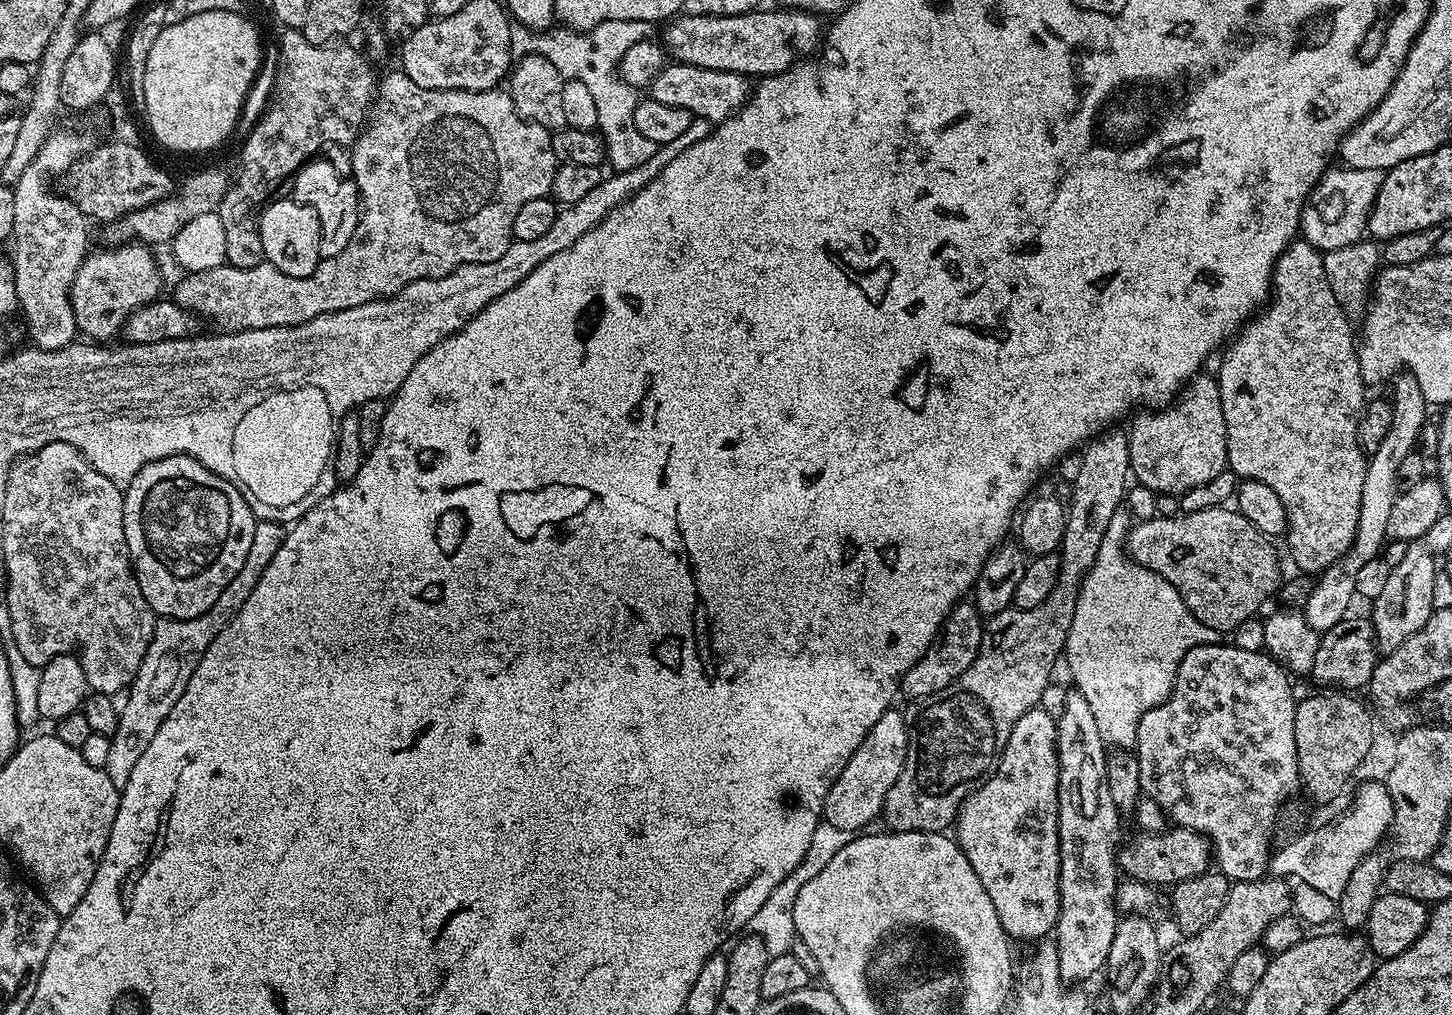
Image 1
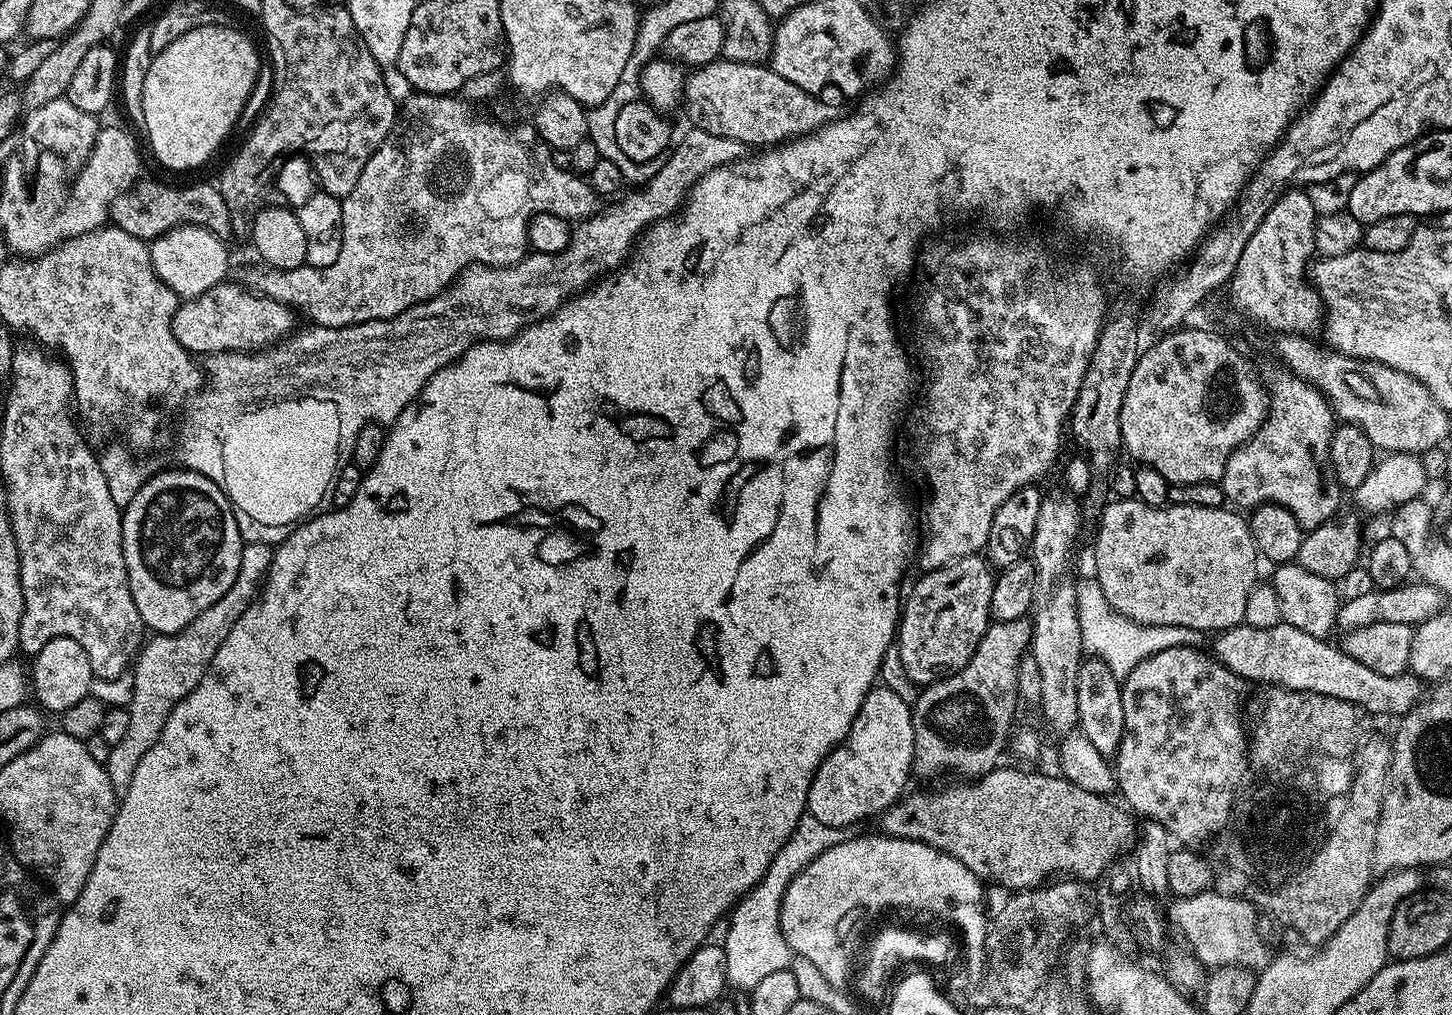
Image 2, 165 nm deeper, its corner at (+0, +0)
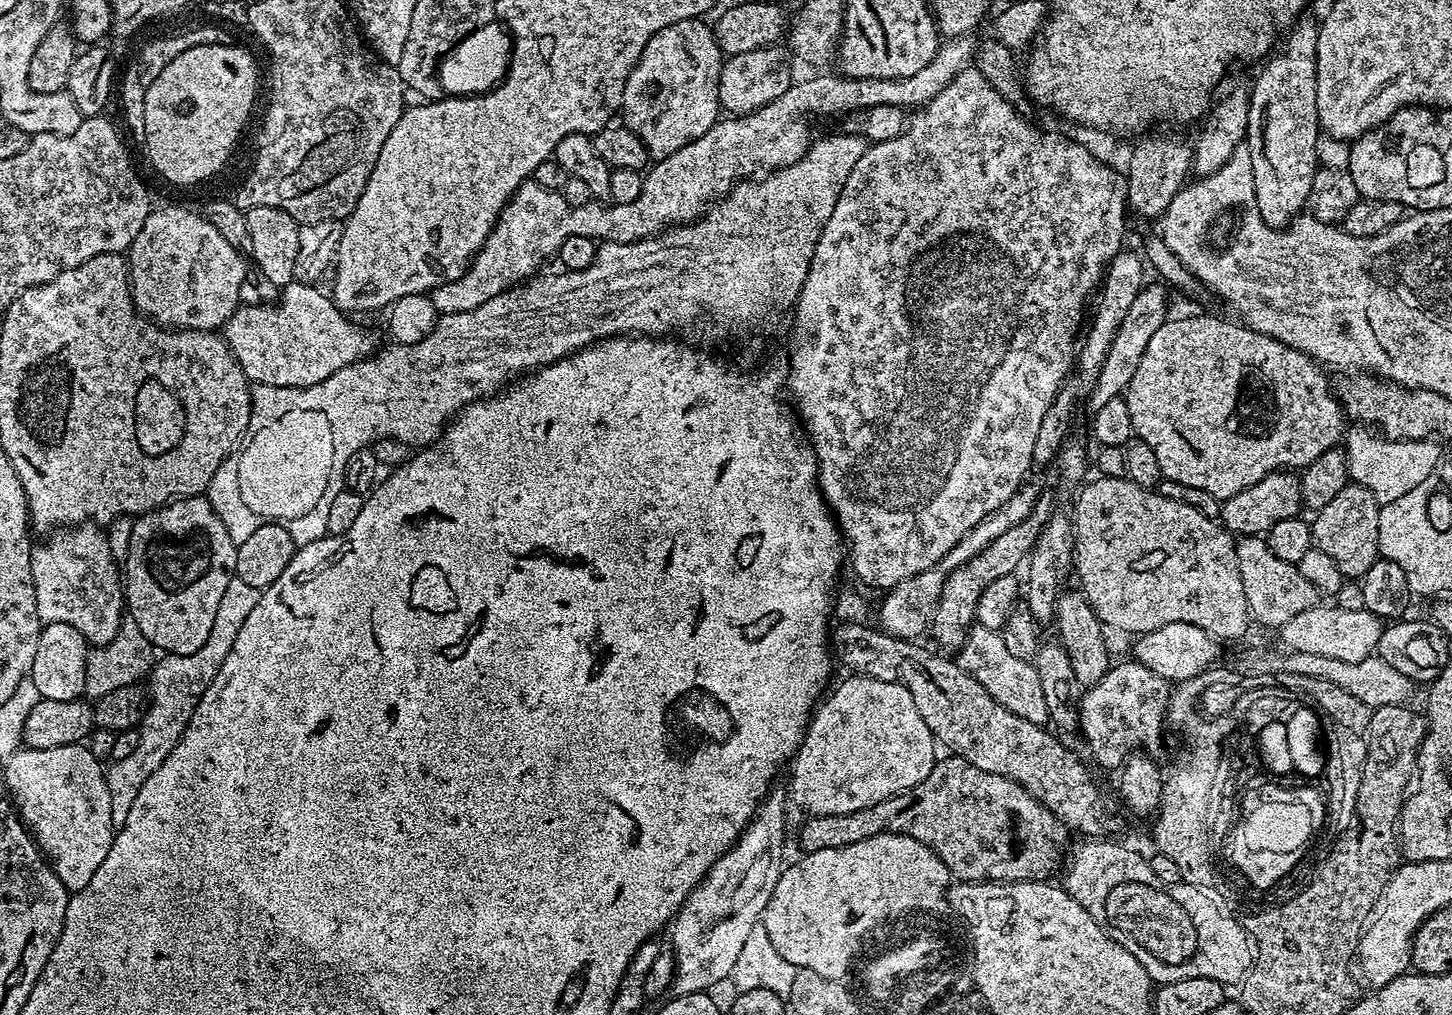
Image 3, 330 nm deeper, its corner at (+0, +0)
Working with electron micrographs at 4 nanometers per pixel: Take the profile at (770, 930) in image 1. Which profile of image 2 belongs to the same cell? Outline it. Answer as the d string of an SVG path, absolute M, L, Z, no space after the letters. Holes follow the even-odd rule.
M807 814L800 819L798 826L794 826L794 834L790 834L782 850L774 854L774 862L770 862L766 874L762 874L760 881L737 900L735 908L727 917L728 933L722 937L722 943L726 954L726 974L733 989L750 990L769 974L792 967L794 953L782 934L780 921L780 902L784 899L784 892L793 878L806 870L814 858L818 858L818 854L830 850L830 846L852 840L857 835L855 827L826 826L826 822L818 822L818 818Z

